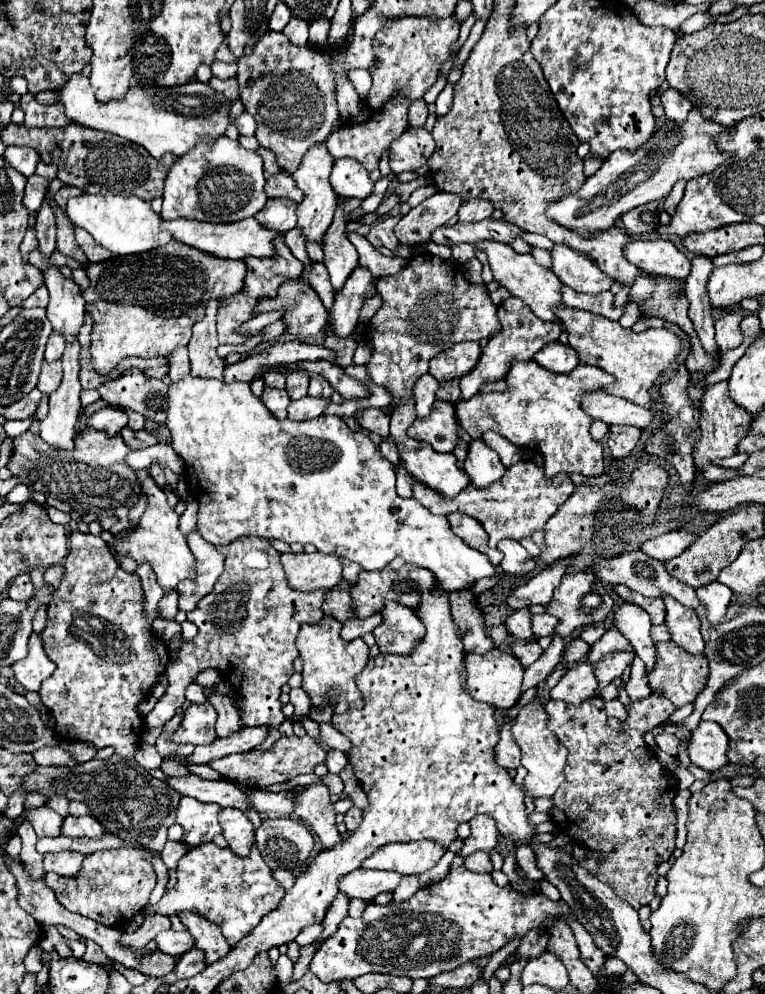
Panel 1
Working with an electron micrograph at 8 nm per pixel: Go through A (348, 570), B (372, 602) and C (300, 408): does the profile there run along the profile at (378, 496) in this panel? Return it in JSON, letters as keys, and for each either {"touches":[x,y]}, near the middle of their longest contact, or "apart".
{"A":{"touches":[352,561]},"B":{"touches":[423,567]},"C":{"touches":[304,419]}}

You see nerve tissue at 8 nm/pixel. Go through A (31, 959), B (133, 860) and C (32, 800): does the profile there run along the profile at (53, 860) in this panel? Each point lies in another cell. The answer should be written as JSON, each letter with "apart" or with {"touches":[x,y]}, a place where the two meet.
{"A":"apart","B":{"touches":[66,875]},"C":"apart"}

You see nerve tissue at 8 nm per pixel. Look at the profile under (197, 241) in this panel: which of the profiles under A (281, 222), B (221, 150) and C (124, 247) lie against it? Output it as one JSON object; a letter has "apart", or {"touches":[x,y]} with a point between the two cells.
{"A":{"touches":[264,225]},"B":{"touches":[207,221]},"C":{"touches":[165,230]}}

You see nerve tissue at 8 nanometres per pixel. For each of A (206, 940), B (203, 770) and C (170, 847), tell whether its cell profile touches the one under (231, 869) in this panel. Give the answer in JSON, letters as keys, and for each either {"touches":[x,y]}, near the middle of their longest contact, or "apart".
{"A":{"touches":[209,921]},"B":"apart","C":{"touches":[181,857]}}

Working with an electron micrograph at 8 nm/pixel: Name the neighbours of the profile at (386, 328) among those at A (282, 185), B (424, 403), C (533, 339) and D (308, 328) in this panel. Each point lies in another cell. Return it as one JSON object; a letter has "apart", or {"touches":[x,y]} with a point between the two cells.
{"A":"apart","B":{"touches":[415,382]},"C":{"touches":[499,323]},"D":"apart"}

